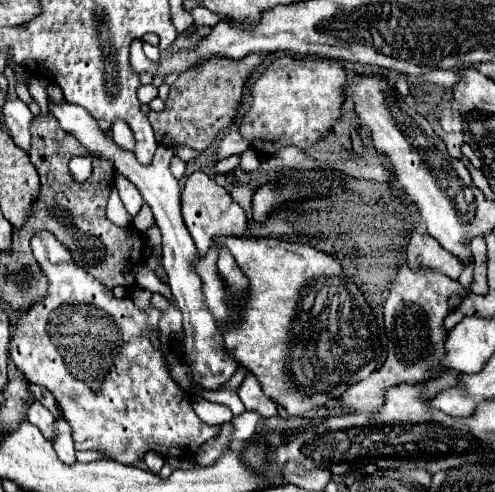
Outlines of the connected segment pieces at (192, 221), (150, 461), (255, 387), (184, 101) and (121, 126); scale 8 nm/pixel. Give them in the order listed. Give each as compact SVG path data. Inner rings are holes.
M194 172L186 180L186 186L182 190L182 216L196 242L200 256L204 256L208 248L214 244L214 240L220 236L246 236L248 234L246 232L248 220L242 206L236 204L230 198L230 194L222 186L218 186L214 180L210 180L204 172Z
M146 452L146 456L144 456L144 466L146 466L150 472L158 474L160 468L162 468L162 464L164 464L164 458L158 456L158 452Z
M246 374L244 382L238 388L238 396L244 402L246 410L256 410L258 414L262 414L262 418L270 418L278 414L277 404L274 400L270 400L264 392L262 386L258 384L258 378L254 374Z
M250 54L242 60L224 60L222 56L210 56L210 60L204 60L202 64L198 64L198 68L182 72L178 82L170 88L166 108L160 112L150 110L147 114L158 144L182 144L204 152L218 136L218 132L234 124L238 106L242 102L244 84L248 82L254 66L258 66L264 58L266 54Z
M114 122L111 134L118 146L134 146L134 142L136 142L132 136L132 130L124 122Z

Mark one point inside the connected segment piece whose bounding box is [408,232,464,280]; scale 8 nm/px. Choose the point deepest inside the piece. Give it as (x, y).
(423, 251)

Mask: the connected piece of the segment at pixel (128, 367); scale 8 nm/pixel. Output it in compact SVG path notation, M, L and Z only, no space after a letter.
M46 230L36 232L36 234L32 236L32 252L34 252L34 258L36 258L38 266L42 268L42 272L44 272L46 278L48 278L48 292L46 292L46 296L42 298L42 302L36 302L36 304L30 306L24 314L20 314L18 324L16 324L16 326L12 328L12 332L10 332L8 356L10 356L10 360L16 364L16 368L18 368L32 384L44 386L44 388L48 388L48 390L54 394L54 398L56 398L56 402L58 402L58 406L60 406L60 410L62 410L64 420L66 420L66 422L70 424L70 428L72 428L72 438L74 438L76 450L104 450L104 452L106 452L108 456L112 456L114 460L126 460L126 448L124 448L126 438L124 438L124 434L128 434L128 438L144 438L144 442L148 444L148 450L162 450L162 454L164 454L164 448L166 448L166 456L180 456L182 450L192 450L192 454L196 454L198 448L200 448L204 442L208 442L210 438L214 438L214 436L220 434L220 426L208 426L208 424L204 424L204 422L196 416L196 412L194 412L194 408L192 408L192 404L190 404L190 394L184 392L184 390L172 380L162 350L160 350L160 348L154 348L154 346L150 344L150 338L148 338L148 336L150 336L150 328L158 328L158 320L160 320L160 312L158 312L152 304L150 304L148 310L140 310L140 308L132 302L132 298L116 298L110 288L106 288L106 286L104 286L102 282L98 282L94 276L90 276L88 272L84 272L82 268L78 268L78 266L74 264L74 256L70 254L70 250L68 250L62 242L58 242L54 234L50 234L50 232L46 232Z

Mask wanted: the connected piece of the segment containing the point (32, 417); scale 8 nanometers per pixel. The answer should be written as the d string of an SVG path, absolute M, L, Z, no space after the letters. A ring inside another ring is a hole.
M38 400L32 402L28 408L28 422L34 424L36 428L40 428L42 434L46 438L50 438L50 442L54 440L54 416Z

